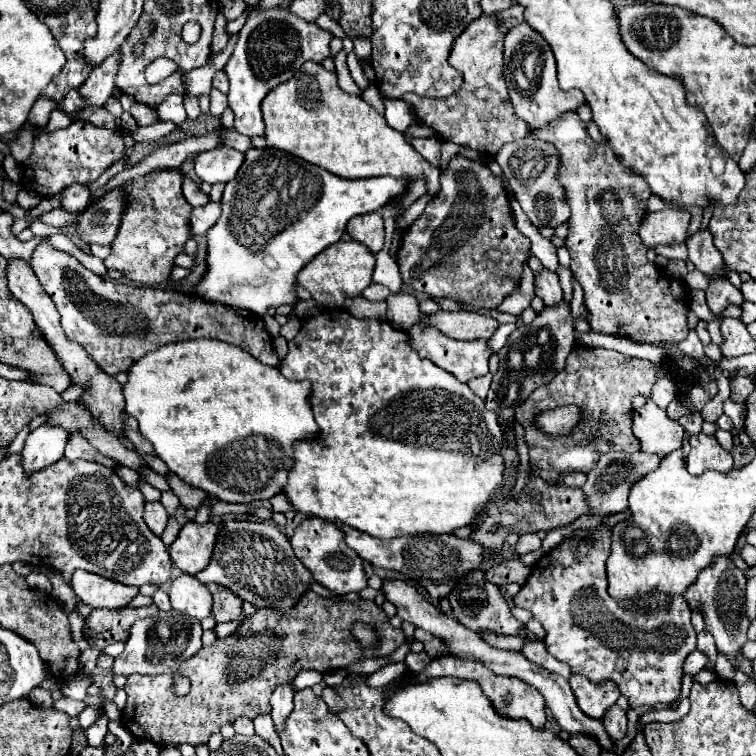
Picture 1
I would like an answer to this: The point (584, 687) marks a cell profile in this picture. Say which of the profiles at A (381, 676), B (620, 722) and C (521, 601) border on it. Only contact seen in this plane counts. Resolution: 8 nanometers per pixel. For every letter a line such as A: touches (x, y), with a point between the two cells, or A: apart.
A: apart
B: touches (607, 710)
C: touches (600, 681)

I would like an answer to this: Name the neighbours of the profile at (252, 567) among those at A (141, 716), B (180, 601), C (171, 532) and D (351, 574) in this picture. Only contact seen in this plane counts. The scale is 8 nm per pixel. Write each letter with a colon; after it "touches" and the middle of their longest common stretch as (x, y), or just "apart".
A: touches (299, 598)
B: touches (199, 580)
C: apart
D: touches (299, 558)

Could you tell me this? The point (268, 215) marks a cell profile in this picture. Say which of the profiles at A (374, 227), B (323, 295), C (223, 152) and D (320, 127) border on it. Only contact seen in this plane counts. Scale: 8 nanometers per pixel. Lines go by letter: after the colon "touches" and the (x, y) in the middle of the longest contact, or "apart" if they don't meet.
A: touches (358, 215)
B: touches (312, 259)
C: touches (238, 169)
D: touches (334, 173)

